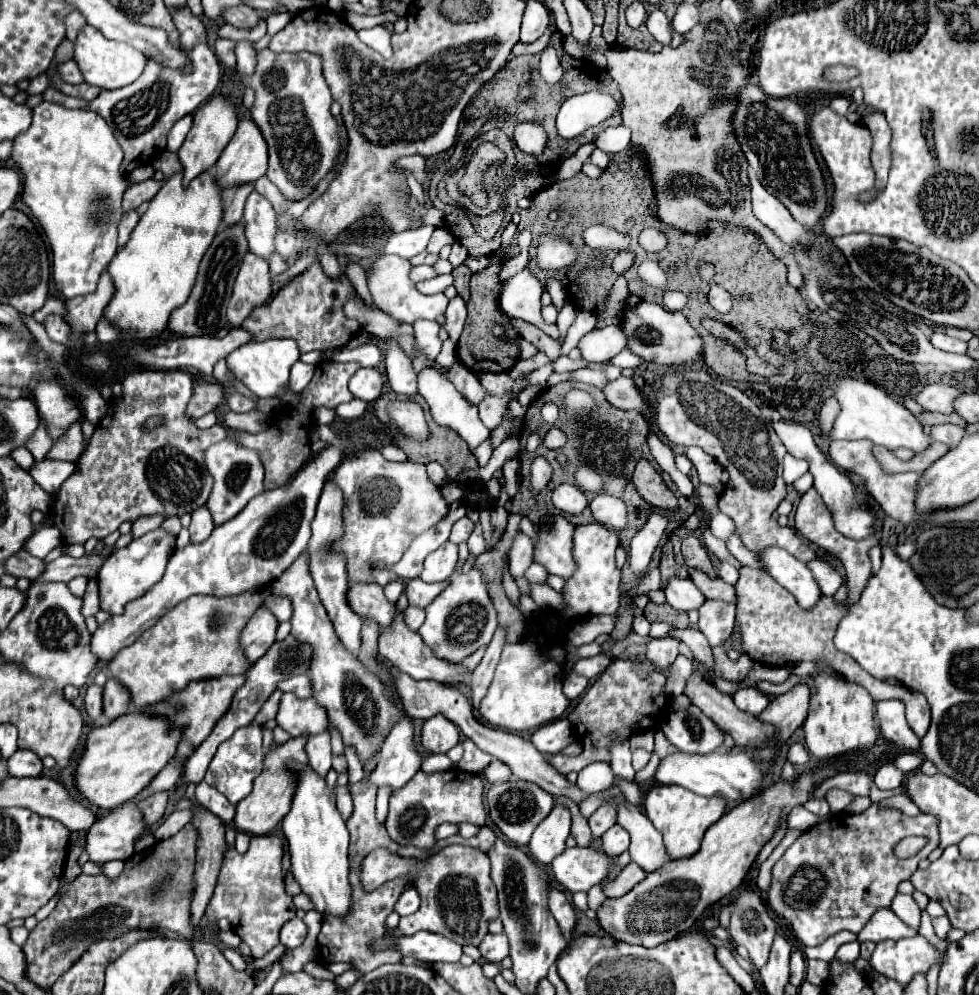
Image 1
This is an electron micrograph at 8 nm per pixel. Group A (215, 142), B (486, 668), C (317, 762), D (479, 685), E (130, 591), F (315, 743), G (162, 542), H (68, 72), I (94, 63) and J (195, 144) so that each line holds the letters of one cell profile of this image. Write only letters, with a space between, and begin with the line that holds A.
A J
B D
C F
E G
H
I

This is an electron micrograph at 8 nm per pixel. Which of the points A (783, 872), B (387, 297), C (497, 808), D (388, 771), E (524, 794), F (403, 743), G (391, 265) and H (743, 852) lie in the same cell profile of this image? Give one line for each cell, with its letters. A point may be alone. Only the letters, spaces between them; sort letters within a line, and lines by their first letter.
A
B G
C E
D F
H

